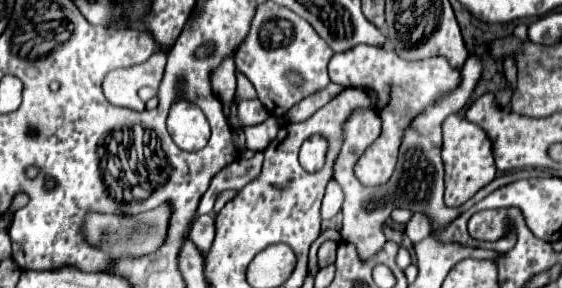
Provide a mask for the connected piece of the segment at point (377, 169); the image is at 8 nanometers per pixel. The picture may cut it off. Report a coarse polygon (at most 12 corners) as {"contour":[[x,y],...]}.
{"contour":[[390,48],[334,54],[330,80],[376,94],[382,134],[356,164],[384,184],[404,128],[460,84],[444,58]]}

